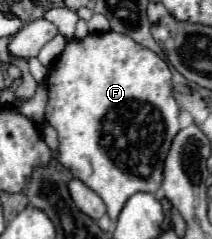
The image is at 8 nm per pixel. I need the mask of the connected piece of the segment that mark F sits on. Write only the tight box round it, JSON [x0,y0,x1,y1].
[46,32,178,222]

